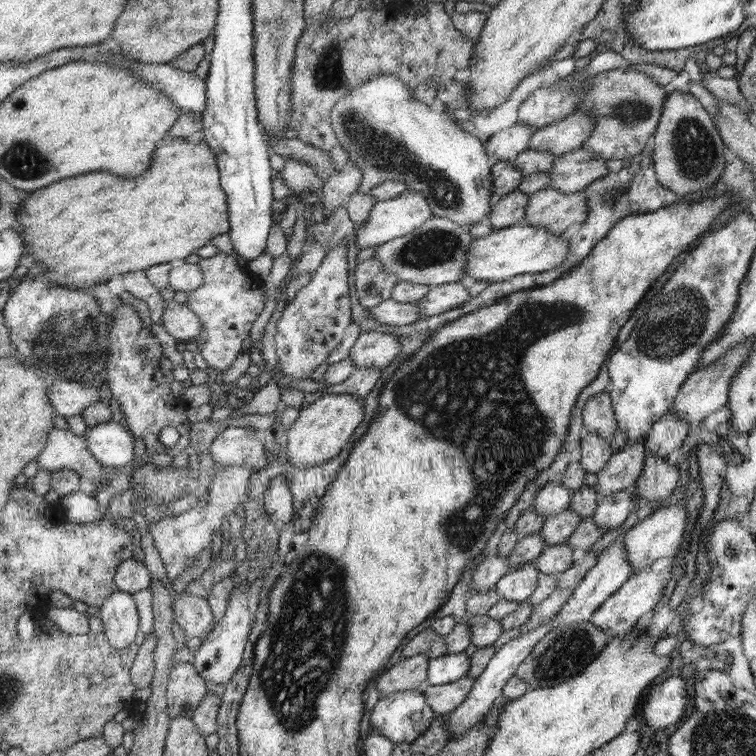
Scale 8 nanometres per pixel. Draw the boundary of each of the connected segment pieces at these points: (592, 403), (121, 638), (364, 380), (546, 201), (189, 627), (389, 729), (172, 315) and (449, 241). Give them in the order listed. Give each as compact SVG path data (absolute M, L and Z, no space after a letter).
M605 390L587 400L582 411L583 426L588 432L598 433L603 438L612 438L618 428L611 394Z
M114 592L100 607L99 620L103 634L114 649L126 649L133 644L139 630L139 612L132 594Z
M357 368L344 382L327 386L324 388L324 392L336 395L351 395L363 399L374 390L374 384L378 382L380 377L381 369Z
M548 186L530 196L523 223L562 234L568 226L575 222L583 224L586 220L586 193L560 193L560 190Z
M179 593L171 608L174 612L173 623L180 626L187 640L199 638L203 643L212 634L214 616L206 598Z
M407 690L380 698L370 714L370 727L394 745L414 743L431 727L436 712L424 692Z
M174 300L165 302L161 321L158 323L178 342L186 343L189 338L196 341L203 332L203 323L196 313L188 305L178 304Z
M432 216L407 235L376 247L373 258L384 265L383 270L395 274L400 281L440 286L464 277L474 243L474 237L463 226L449 218Z

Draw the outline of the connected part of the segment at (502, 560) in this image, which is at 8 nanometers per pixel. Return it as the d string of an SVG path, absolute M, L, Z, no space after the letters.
M489 555L474 569L470 593L474 593L474 591L480 593L494 589L498 580L511 569L506 556Z

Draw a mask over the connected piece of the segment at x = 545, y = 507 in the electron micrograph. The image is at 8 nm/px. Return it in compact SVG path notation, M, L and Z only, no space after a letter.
M553 480L546 483L544 488L538 492L533 507L544 519L548 516L564 512L569 508L573 491L568 490L559 481Z

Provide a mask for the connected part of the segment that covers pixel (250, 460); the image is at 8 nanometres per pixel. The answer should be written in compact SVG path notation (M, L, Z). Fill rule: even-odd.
M226 427L214 439L208 452L212 460L223 467L244 465L252 470L260 470L268 462L264 455L262 433L248 427Z

